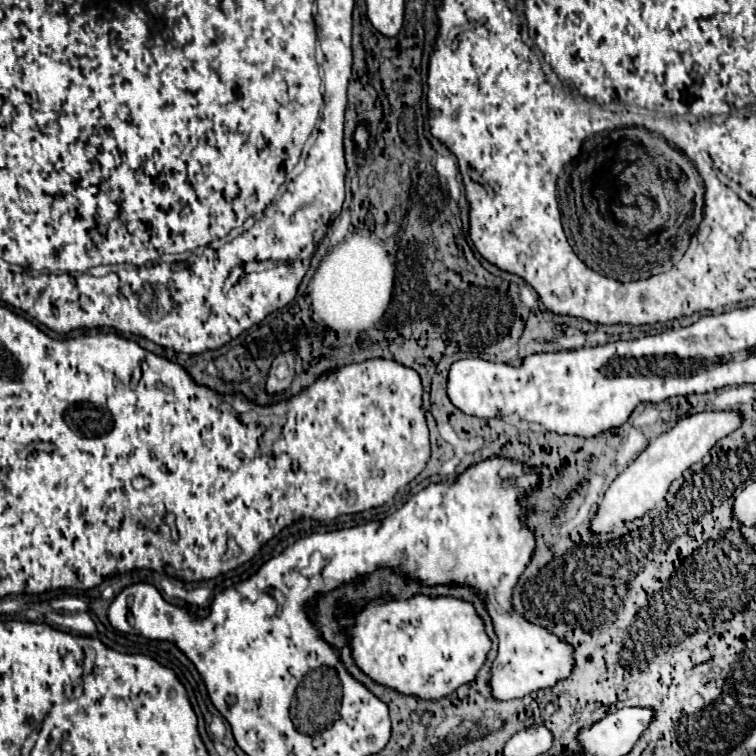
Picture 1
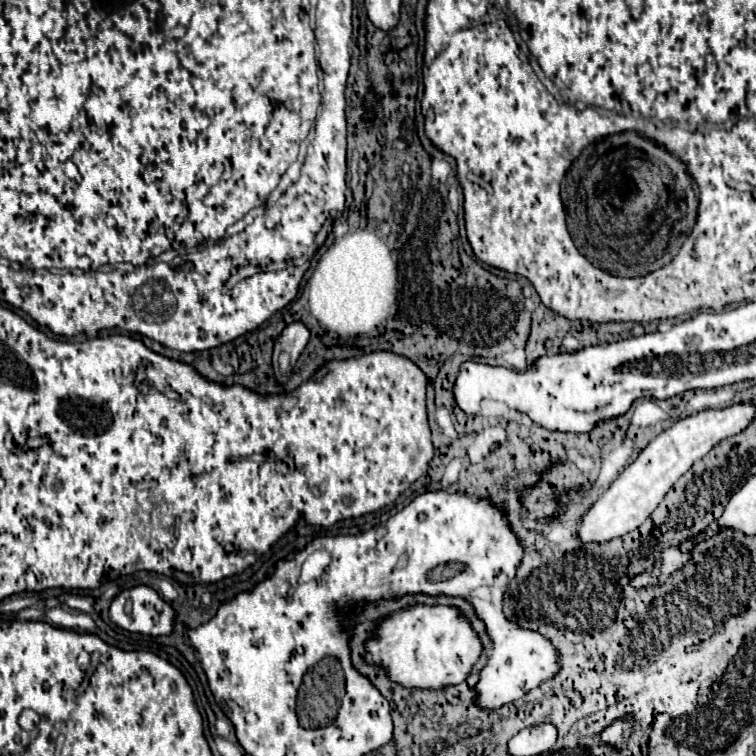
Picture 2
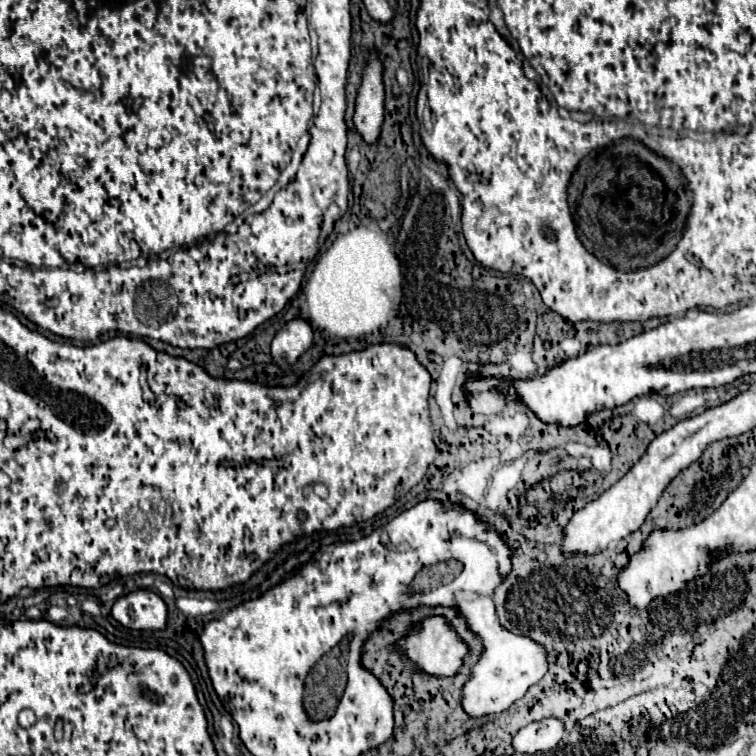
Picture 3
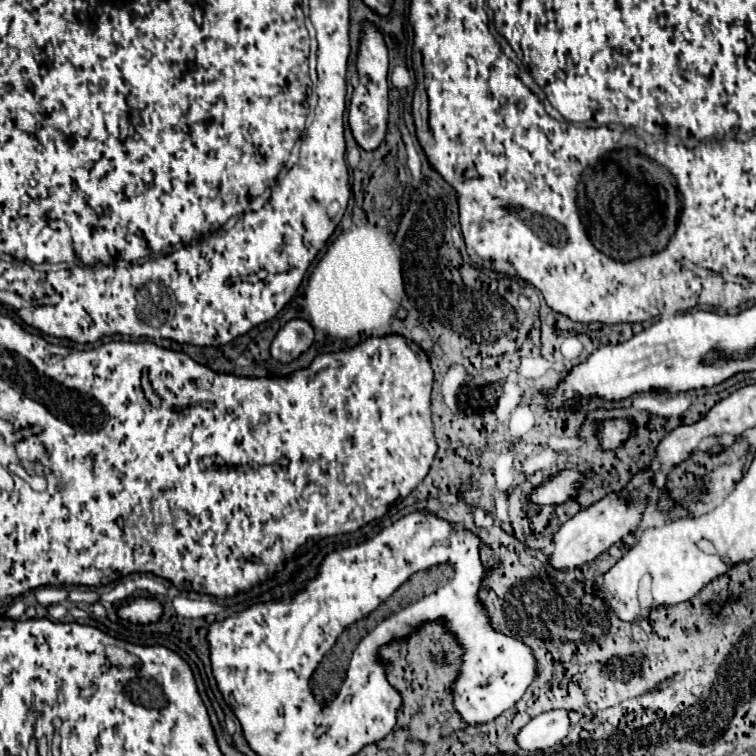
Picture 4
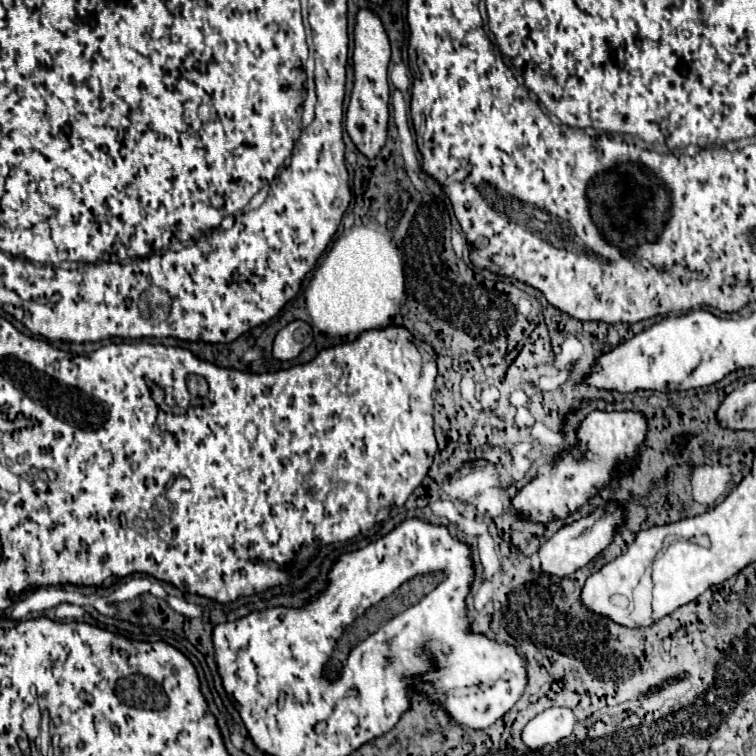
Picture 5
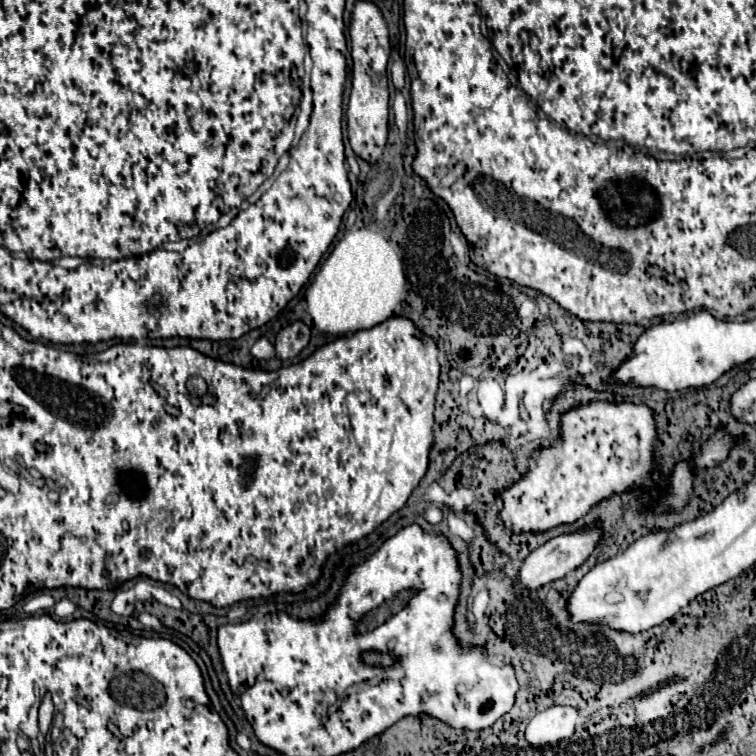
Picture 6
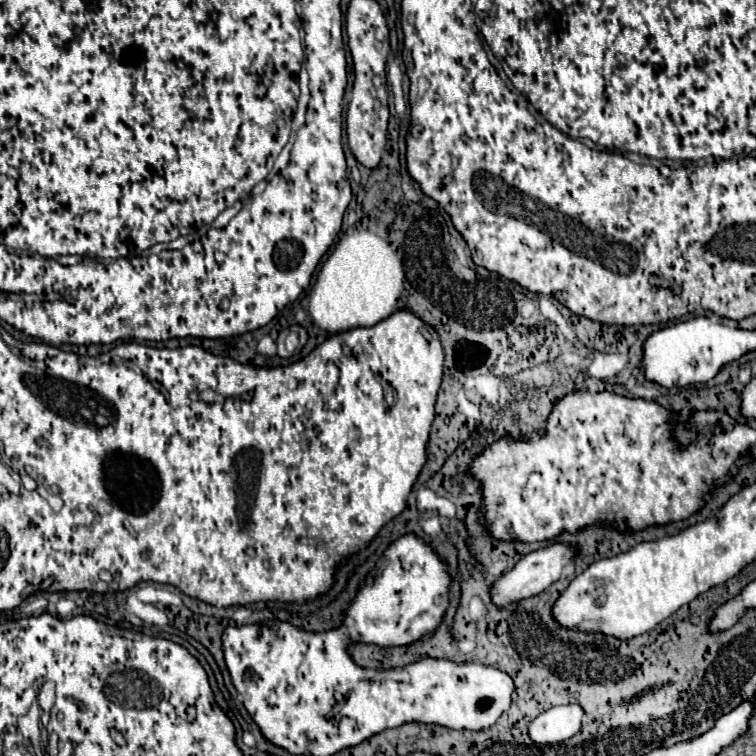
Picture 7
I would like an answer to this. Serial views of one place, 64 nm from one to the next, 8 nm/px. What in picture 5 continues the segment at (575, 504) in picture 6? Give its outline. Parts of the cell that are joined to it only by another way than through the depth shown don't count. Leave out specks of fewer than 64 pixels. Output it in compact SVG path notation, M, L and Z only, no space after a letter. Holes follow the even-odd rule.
M592 412L582 422L578 438L582 442L580 450L588 452L588 458L578 458L570 452L562 452L548 474L536 476L528 486L524 486L512 500L514 508L526 514L534 522L546 522L550 518L566 518L576 508L580 508L598 488L606 486L614 478L612 468L636 454L638 446L644 442L646 420L636 412Z

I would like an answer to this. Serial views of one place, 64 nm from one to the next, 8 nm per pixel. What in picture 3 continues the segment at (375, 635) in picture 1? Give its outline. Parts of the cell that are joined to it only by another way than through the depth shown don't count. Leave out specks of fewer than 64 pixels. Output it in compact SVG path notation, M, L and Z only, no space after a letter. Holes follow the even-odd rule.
M426 616L418 624L412 624L408 632L404 632L396 640L396 650L400 656L404 656L410 664L414 664L420 672L428 676L438 678L450 678L456 676L470 652L468 644L456 634L456 630L448 624L446 616Z

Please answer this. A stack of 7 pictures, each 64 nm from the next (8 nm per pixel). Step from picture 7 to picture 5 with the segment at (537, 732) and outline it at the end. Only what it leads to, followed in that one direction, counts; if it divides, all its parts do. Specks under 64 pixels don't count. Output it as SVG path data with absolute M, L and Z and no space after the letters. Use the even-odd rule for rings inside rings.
M548 708L534 716L522 730L522 742L530 748L542 748L554 744L572 734L574 714L570 708Z

